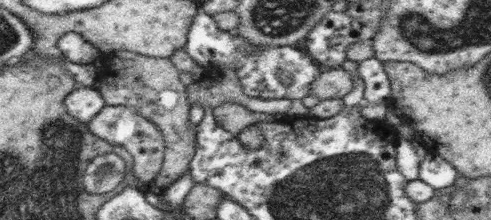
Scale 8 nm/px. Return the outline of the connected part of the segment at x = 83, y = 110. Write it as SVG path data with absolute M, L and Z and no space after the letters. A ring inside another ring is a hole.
M90 87L71 92L64 99L64 105L71 116L86 124L106 106L99 90Z

